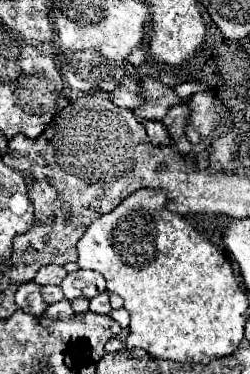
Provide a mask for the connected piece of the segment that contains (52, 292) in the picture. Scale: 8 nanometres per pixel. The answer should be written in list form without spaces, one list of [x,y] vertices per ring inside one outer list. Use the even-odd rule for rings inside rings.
[[[46,285],[46,287],[42,287],[42,297],[44,297],[44,301],[48,305],[52,305],[52,303],[64,299],[64,293],[62,293],[62,289],[58,285]]]

